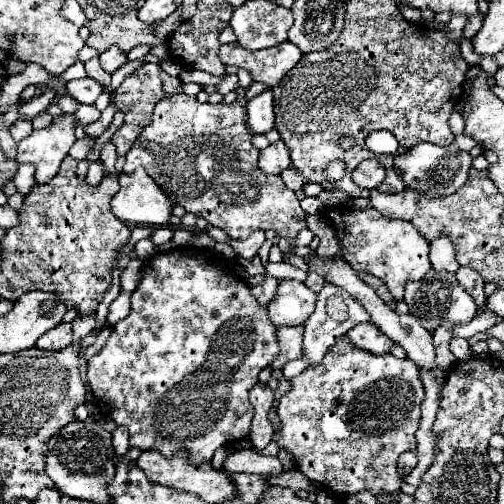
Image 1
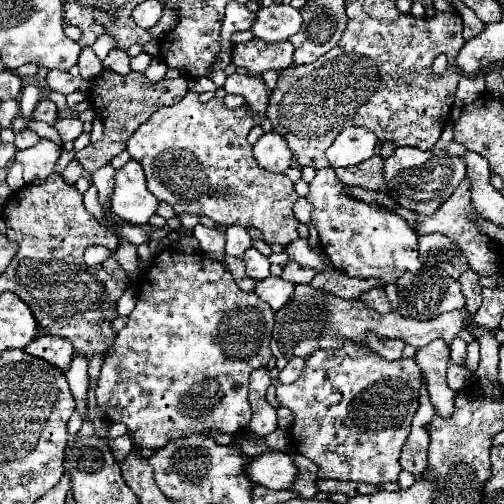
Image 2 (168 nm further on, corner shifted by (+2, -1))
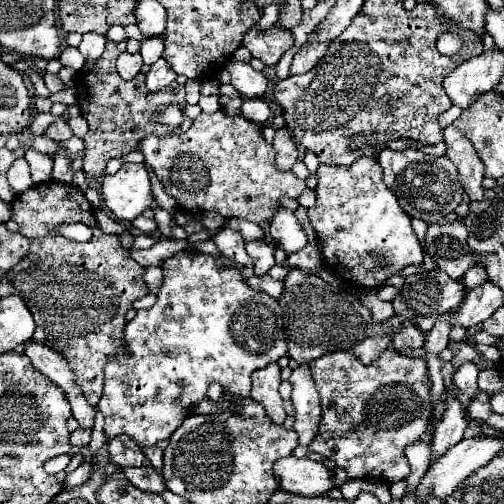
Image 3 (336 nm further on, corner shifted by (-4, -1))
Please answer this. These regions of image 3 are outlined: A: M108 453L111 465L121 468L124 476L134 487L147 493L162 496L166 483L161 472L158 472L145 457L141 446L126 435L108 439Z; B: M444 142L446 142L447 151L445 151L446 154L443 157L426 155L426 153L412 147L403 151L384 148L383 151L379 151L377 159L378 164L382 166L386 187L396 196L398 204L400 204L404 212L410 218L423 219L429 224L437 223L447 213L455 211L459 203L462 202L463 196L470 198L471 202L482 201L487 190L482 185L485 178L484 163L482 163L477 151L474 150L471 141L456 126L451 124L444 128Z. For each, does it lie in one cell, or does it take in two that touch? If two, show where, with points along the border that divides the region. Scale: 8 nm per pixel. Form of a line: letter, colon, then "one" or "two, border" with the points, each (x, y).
A: two, border (150, 466), (126, 466), (122, 469)
B: two, border (444, 156), (455, 166), (465, 195)

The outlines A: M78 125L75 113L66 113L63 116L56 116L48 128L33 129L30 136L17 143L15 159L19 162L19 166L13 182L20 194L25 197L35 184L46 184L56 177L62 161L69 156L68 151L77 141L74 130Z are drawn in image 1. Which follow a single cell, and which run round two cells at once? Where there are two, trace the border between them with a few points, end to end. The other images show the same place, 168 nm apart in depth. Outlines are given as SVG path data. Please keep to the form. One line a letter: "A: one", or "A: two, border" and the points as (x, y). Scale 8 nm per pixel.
A: two, border (19, 163), (29, 162), (34, 167), (33, 176), (36, 183)

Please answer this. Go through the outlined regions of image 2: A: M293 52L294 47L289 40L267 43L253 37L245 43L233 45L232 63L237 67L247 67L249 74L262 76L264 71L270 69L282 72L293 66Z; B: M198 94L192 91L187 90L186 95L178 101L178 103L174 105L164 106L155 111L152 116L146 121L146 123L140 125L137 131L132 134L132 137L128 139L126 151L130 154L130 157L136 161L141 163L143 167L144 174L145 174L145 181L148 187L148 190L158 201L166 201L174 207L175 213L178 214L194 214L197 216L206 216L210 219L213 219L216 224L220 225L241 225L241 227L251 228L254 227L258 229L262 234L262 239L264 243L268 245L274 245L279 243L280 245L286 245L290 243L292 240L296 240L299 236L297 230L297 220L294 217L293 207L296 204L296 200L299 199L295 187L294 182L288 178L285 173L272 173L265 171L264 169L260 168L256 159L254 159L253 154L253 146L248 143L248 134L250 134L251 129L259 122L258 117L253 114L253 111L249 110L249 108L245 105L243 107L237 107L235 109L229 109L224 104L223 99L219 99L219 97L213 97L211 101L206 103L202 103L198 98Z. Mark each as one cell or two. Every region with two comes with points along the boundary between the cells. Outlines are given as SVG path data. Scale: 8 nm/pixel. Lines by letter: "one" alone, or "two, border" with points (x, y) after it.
A: one
B: one

